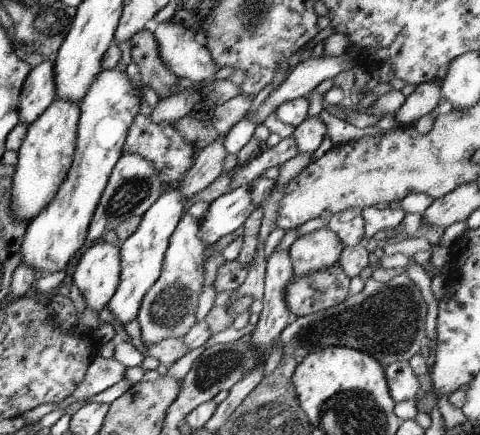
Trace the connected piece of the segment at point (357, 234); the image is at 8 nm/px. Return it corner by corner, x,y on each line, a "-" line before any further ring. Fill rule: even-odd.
352,207
337,212
330,217
327,228
337,236
337,239
342,243
342,247
363,243
364,223
361,212
362,208

